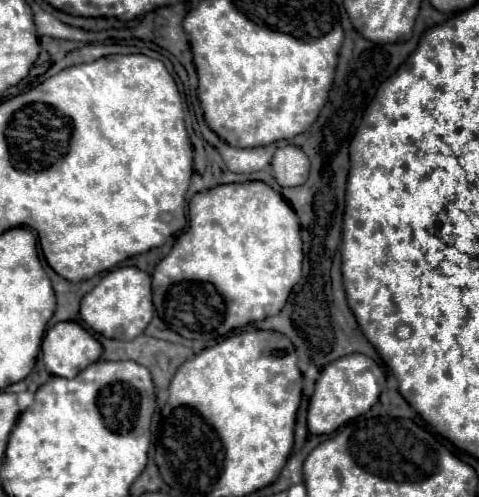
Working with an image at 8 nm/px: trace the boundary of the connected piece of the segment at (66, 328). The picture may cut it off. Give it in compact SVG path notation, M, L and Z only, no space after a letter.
M76 322L52 326L42 342L44 366L52 376L74 378L78 370L96 362L102 354L100 342Z

